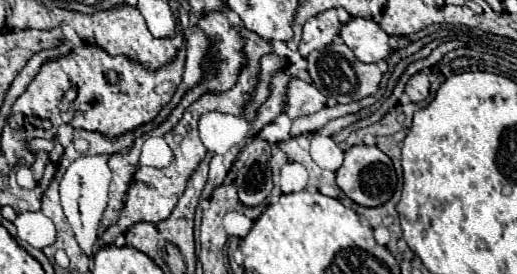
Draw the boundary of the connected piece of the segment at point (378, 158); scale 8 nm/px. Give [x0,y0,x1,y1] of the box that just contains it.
[337,145,397,207]

